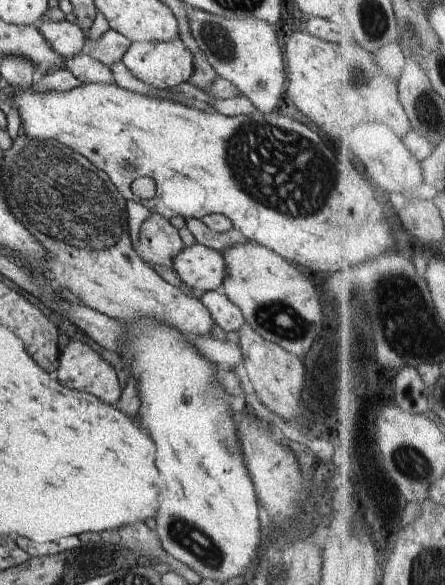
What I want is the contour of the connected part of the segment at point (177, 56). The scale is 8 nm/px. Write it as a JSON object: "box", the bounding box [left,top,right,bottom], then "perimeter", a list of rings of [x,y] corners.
{"box":[121,38,194,89],"perimeter":[[[180,38],[170,42],[133,41],[121,62],[135,76],[135,79],[161,89],[173,89],[175,86],[188,81],[194,72],[191,52],[183,45]]]}

